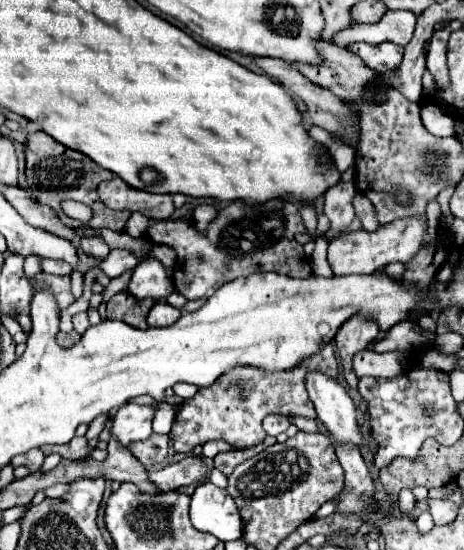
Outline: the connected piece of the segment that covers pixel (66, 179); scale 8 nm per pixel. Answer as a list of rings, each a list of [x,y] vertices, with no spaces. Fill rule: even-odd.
[[[31,132],[27,134],[27,142],[25,142],[25,156],[27,156],[27,184],[29,188],[33,188],[37,194],[37,202],[39,204],[47,204],[51,206],[59,218],[73,226],[73,228],[81,228],[83,222],[81,220],[75,220],[75,218],[69,218],[63,208],[61,208],[61,200],[63,198],[71,198],[71,200],[77,200],[77,202],[83,202],[87,206],[93,208],[93,218],[87,222],[87,226],[99,230],[99,228],[111,228],[115,232],[123,232],[125,230],[125,222],[129,220],[131,212],[129,210],[111,210],[107,208],[99,194],[97,194],[97,186],[99,182],[103,180],[111,180],[113,178],[113,172],[101,168],[99,164],[95,164],[91,158],[87,158],[83,152],[75,152],[63,144],[59,144],[57,140],[53,140],[51,136],[47,136],[45,132]]]

